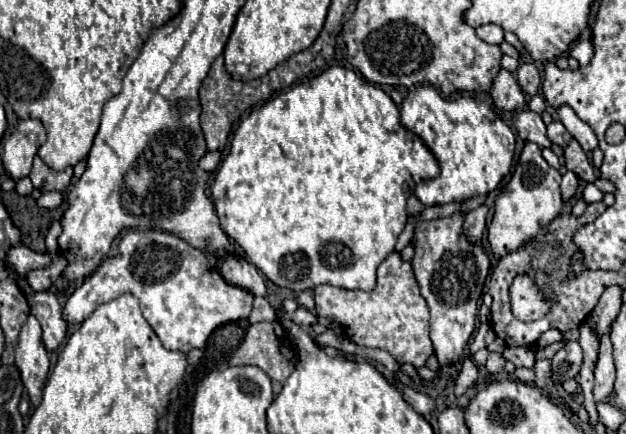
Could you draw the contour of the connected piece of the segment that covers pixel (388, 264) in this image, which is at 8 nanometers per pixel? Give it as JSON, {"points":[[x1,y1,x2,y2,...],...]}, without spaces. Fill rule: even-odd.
{"points":[[392,252,378,268,378,284,374,290,344,290,334,286,314,288,316,314,332,314,332,318,346,330,348,338,358,346,382,348,390,352,396,362,412,364,422,368,426,358,434,354,432,342,428,338,428,306,420,296,418,282,414,278,412,264,402,260,398,252]]}

